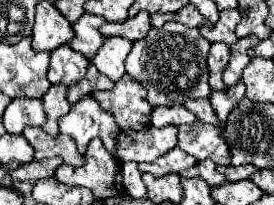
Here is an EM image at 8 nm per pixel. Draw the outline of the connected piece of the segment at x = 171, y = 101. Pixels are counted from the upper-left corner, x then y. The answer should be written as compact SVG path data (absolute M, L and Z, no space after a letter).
M166 23L160 29L152 27L148 35L134 43L128 59L126 73L132 75L148 91L148 103L156 105L182 105L186 99L210 97L212 89L208 85L208 55L210 43L198 33L198 29L188 29L180 23Z

